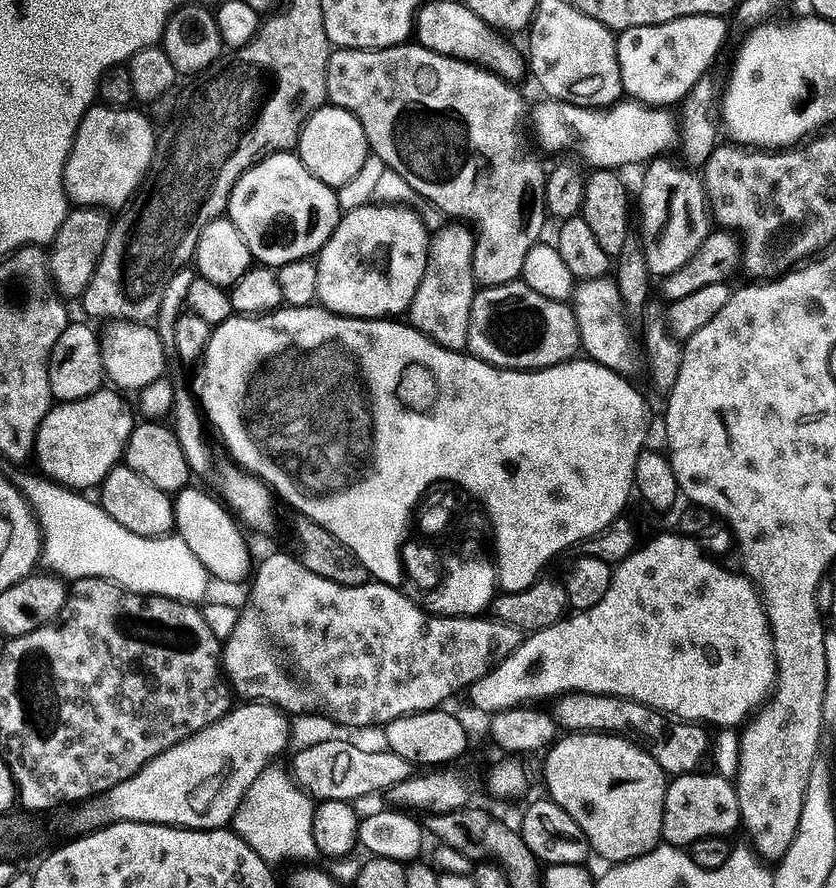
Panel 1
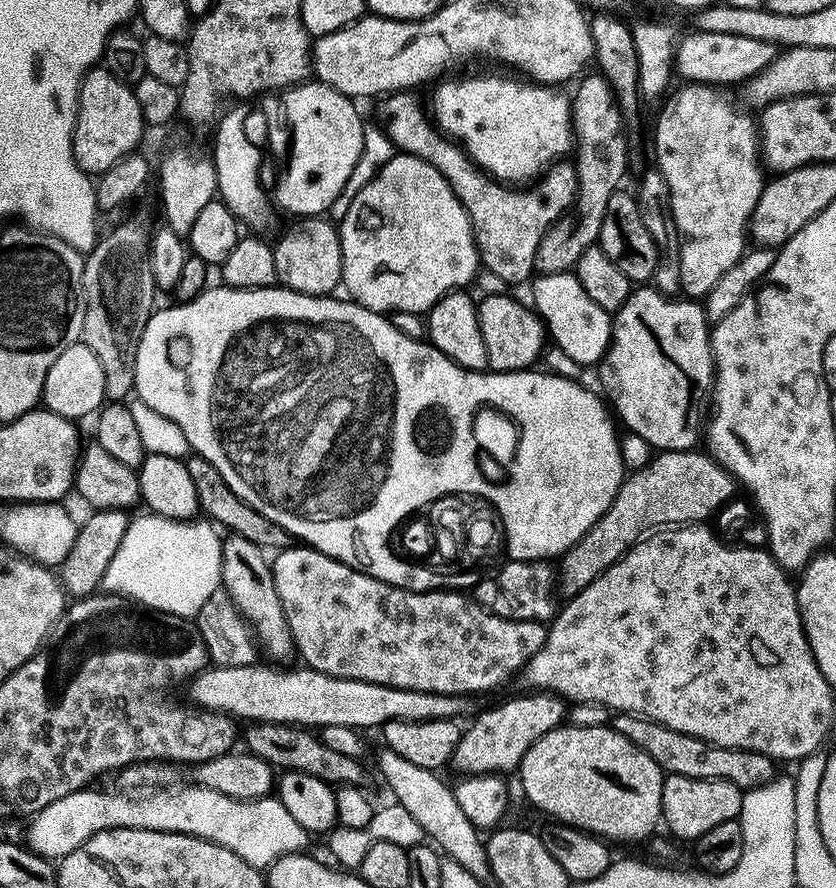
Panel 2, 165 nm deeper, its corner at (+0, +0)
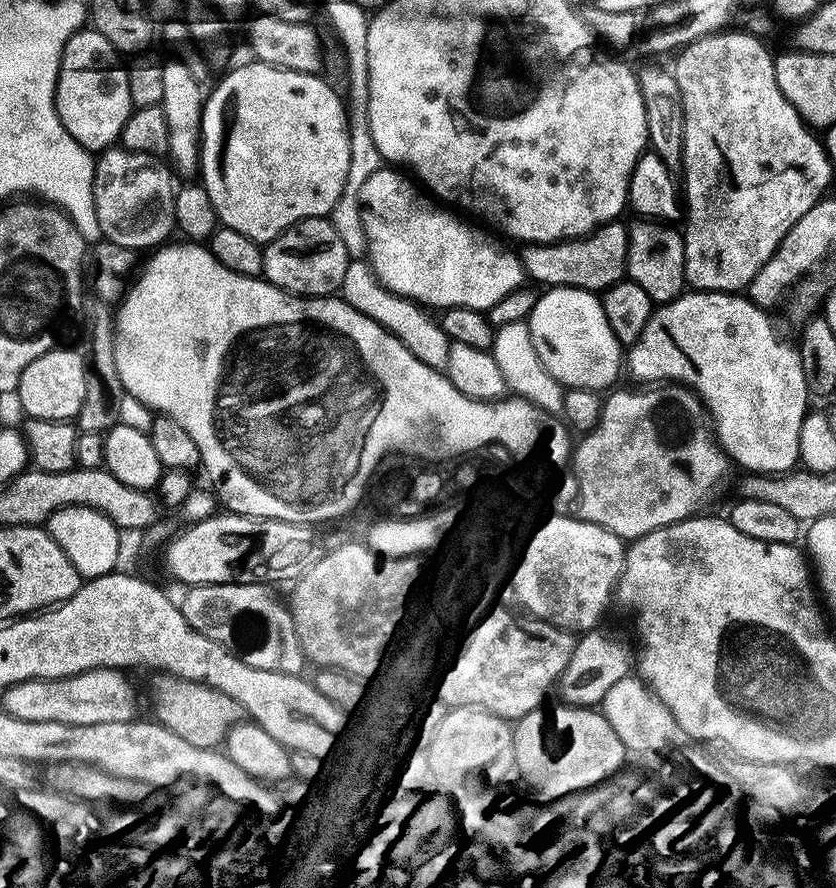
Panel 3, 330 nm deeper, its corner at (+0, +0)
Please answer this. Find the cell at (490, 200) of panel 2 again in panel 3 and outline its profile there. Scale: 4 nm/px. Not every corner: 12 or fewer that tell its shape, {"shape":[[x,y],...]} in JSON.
{"shape":[[628,229],[522,252],[549,289],[603,294],[628,270]]}

